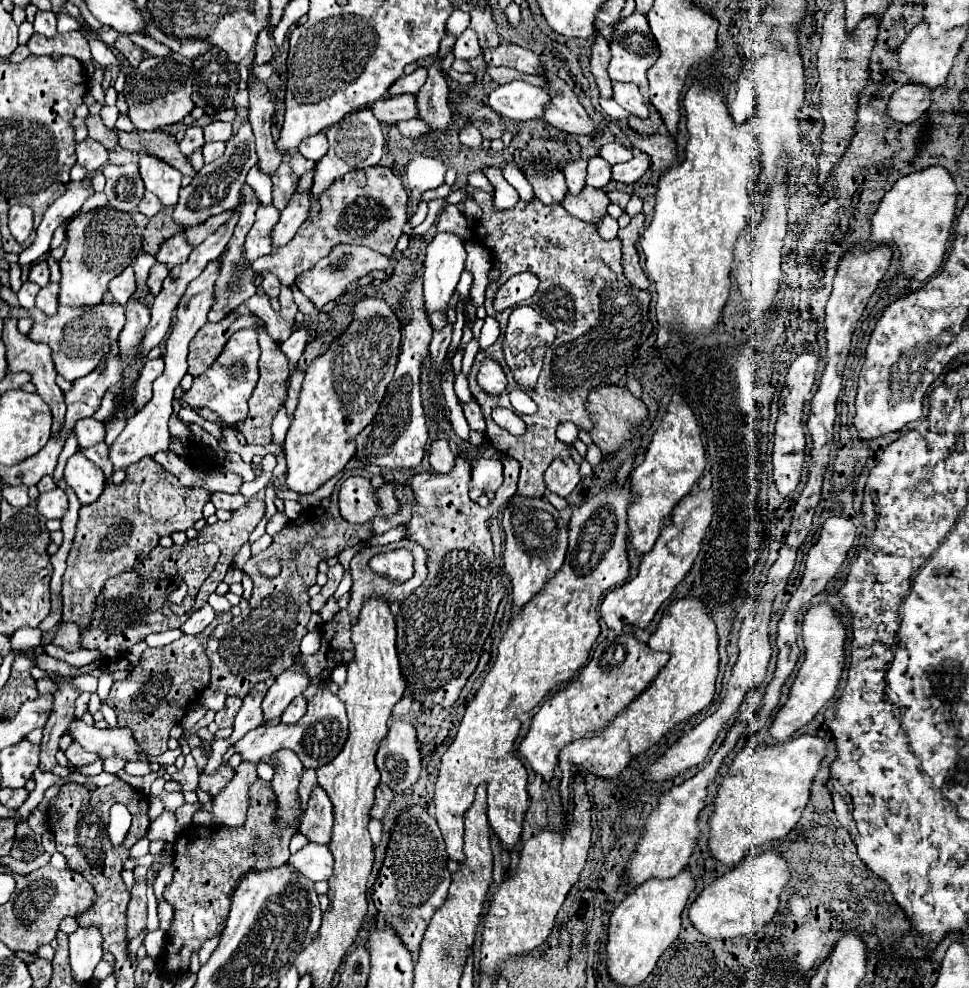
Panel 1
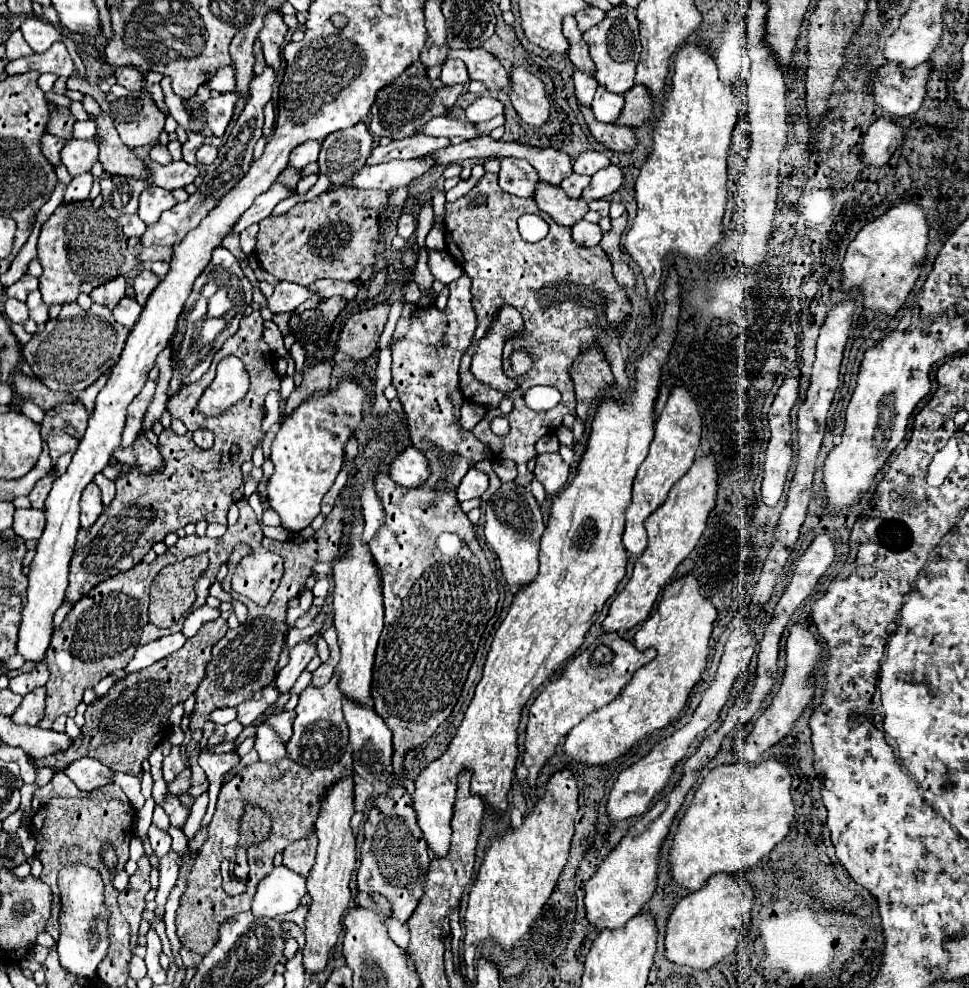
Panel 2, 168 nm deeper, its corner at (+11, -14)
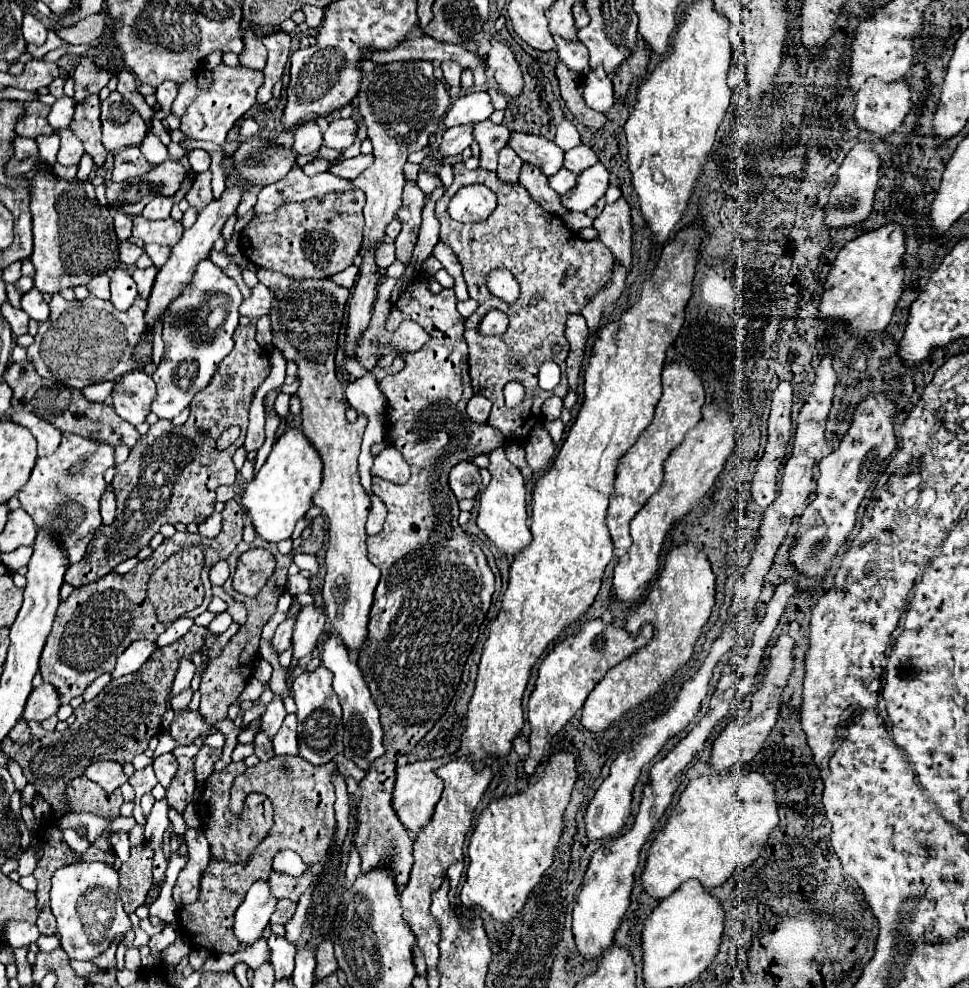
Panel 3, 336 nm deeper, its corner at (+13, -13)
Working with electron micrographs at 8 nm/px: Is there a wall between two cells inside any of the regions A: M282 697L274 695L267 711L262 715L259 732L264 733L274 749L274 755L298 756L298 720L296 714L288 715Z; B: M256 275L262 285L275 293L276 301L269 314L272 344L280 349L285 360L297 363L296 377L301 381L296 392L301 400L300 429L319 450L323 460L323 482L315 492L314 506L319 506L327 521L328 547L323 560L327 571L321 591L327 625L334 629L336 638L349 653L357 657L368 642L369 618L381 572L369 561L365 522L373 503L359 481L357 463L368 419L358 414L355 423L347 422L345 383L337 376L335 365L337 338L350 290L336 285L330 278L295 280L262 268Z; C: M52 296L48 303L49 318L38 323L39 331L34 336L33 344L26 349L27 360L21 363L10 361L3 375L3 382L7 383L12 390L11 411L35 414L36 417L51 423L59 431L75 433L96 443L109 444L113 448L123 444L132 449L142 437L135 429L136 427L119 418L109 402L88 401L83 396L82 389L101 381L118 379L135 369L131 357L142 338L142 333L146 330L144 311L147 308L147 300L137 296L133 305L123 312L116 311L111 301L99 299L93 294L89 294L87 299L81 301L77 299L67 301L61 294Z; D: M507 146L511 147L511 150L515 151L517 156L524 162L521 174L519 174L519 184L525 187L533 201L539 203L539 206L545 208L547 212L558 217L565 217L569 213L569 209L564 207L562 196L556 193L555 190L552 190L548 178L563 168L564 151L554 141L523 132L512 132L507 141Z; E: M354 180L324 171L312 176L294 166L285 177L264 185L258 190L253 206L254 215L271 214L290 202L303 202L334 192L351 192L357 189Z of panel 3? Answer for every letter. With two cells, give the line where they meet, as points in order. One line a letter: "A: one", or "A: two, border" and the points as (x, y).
A: two, border (287, 713), (280, 725), (280, 729), (272, 738), (272, 742)
B: one
C: two, border (27, 359), (41, 376), (50, 380), (60, 381), (67, 386), (81, 390)
D: two, border (524, 163), (528, 162), (536, 166), (547, 177)
E: one

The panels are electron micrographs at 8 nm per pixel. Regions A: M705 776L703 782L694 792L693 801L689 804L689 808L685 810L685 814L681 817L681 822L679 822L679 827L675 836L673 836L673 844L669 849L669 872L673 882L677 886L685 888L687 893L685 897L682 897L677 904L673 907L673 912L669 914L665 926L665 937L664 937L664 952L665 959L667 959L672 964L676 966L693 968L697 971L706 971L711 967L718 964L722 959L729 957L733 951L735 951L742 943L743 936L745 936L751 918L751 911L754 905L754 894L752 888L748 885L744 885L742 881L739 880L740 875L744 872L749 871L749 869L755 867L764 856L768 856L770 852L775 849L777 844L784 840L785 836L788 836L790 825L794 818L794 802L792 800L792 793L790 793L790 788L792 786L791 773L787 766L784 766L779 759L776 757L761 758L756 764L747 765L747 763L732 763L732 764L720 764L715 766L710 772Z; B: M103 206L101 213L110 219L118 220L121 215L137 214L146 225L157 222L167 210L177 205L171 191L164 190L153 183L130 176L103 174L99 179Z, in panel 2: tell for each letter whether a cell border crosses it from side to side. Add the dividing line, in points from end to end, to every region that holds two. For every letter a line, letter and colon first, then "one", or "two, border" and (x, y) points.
A: two, border (738, 878), (728, 873), (714, 873), (699, 888), (687, 892)
B: two, border (149, 183), (138, 197), (137, 212)

